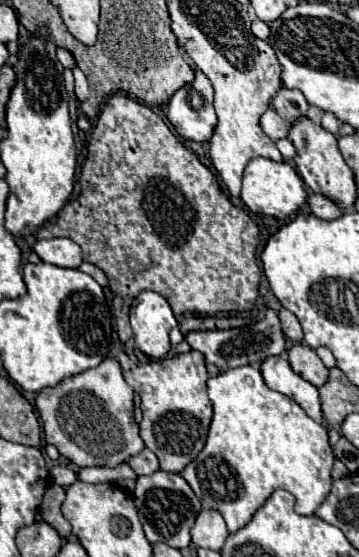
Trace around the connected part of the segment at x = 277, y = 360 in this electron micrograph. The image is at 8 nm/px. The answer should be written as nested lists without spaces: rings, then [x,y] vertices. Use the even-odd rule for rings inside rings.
[[[267,357],[261,365],[261,373],[265,383],[291,397],[297,405],[303,407],[303,411],[315,419],[317,423],[325,423],[323,419],[323,411],[321,411],[321,399],[319,399],[319,389],[315,385],[311,385],[309,381],[305,381],[303,377],[299,377],[287,359],[283,357]]]

